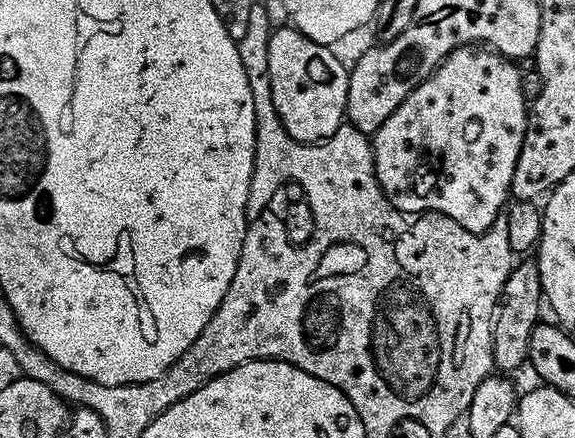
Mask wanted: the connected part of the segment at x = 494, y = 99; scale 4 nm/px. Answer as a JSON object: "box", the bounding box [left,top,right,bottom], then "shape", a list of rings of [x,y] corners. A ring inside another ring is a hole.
{"box":[399,45,529,235],"shape":[[[483,45],[458,47],[435,70],[433,77],[417,88],[423,99],[431,99],[431,111],[427,111],[431,119],[427,119],[427,123],[431,123],[435,139],[427,143],[427,151],[419,147],[419,151],[411,151],[411,155],[399,155],[399,203],[407,207],[404,215],[447,215],[474,235],[486,235],[500,222],[512,198],[513,177],[517,173],[517,161],[523,152],[529,122],[529,102],[522,93],[524,72],[519,71],[519,67],[518,62]],[[435,166],[439,166],[439,175],[427,175],[427,170]],[[431,186],[435,186],[435,191],[426,191],[426,187]],[[411,187],[419,191],[415,207],[411,207]]]}

